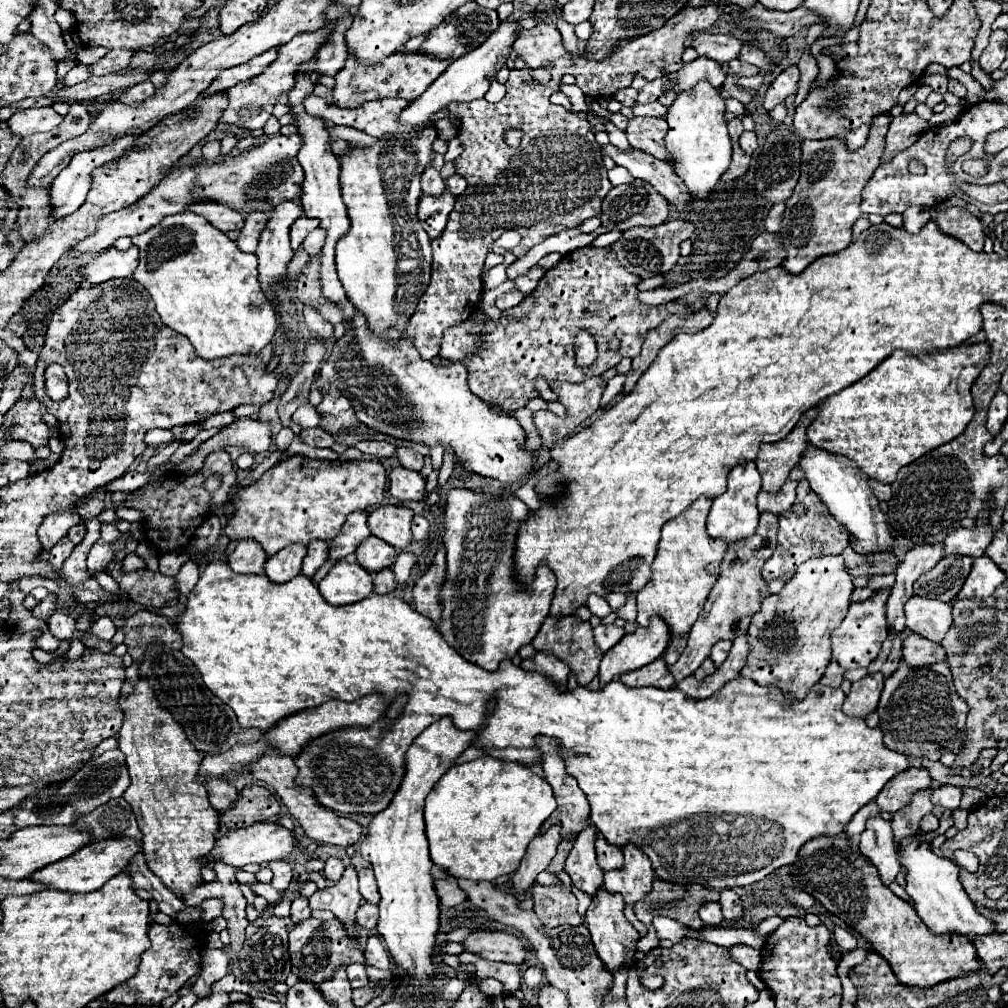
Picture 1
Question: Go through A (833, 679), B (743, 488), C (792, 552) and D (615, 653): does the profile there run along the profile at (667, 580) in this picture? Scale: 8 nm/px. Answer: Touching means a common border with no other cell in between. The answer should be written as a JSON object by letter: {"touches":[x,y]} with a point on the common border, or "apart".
{"A":"apart","B":{"touches":[706,529]},"C":"apart","D":{"touches":[661,621]}}

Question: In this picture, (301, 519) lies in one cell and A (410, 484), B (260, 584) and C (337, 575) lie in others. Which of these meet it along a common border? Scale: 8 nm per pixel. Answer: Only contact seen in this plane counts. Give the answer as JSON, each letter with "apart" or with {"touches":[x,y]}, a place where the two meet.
{"A":{"touches":[387,481]},"B":"apart","C":"apart"}

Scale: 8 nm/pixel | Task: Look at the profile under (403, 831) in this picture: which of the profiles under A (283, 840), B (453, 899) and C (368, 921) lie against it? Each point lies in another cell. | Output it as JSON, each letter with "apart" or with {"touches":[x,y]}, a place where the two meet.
{"A":"apart","B":{"touches":[436,893]},"C":{"touches":[378,915]}}

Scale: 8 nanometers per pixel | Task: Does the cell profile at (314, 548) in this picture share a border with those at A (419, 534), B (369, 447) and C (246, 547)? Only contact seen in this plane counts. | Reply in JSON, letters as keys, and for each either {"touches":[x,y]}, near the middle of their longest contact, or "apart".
{"A":"apart","B":"apart","C":"apart"}

